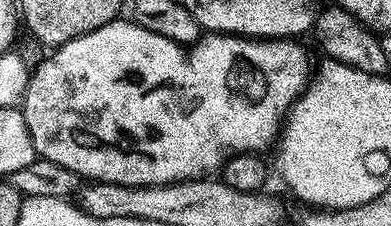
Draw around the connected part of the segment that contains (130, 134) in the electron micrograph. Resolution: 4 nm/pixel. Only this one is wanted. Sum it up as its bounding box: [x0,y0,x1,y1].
[20,20,312,186]

